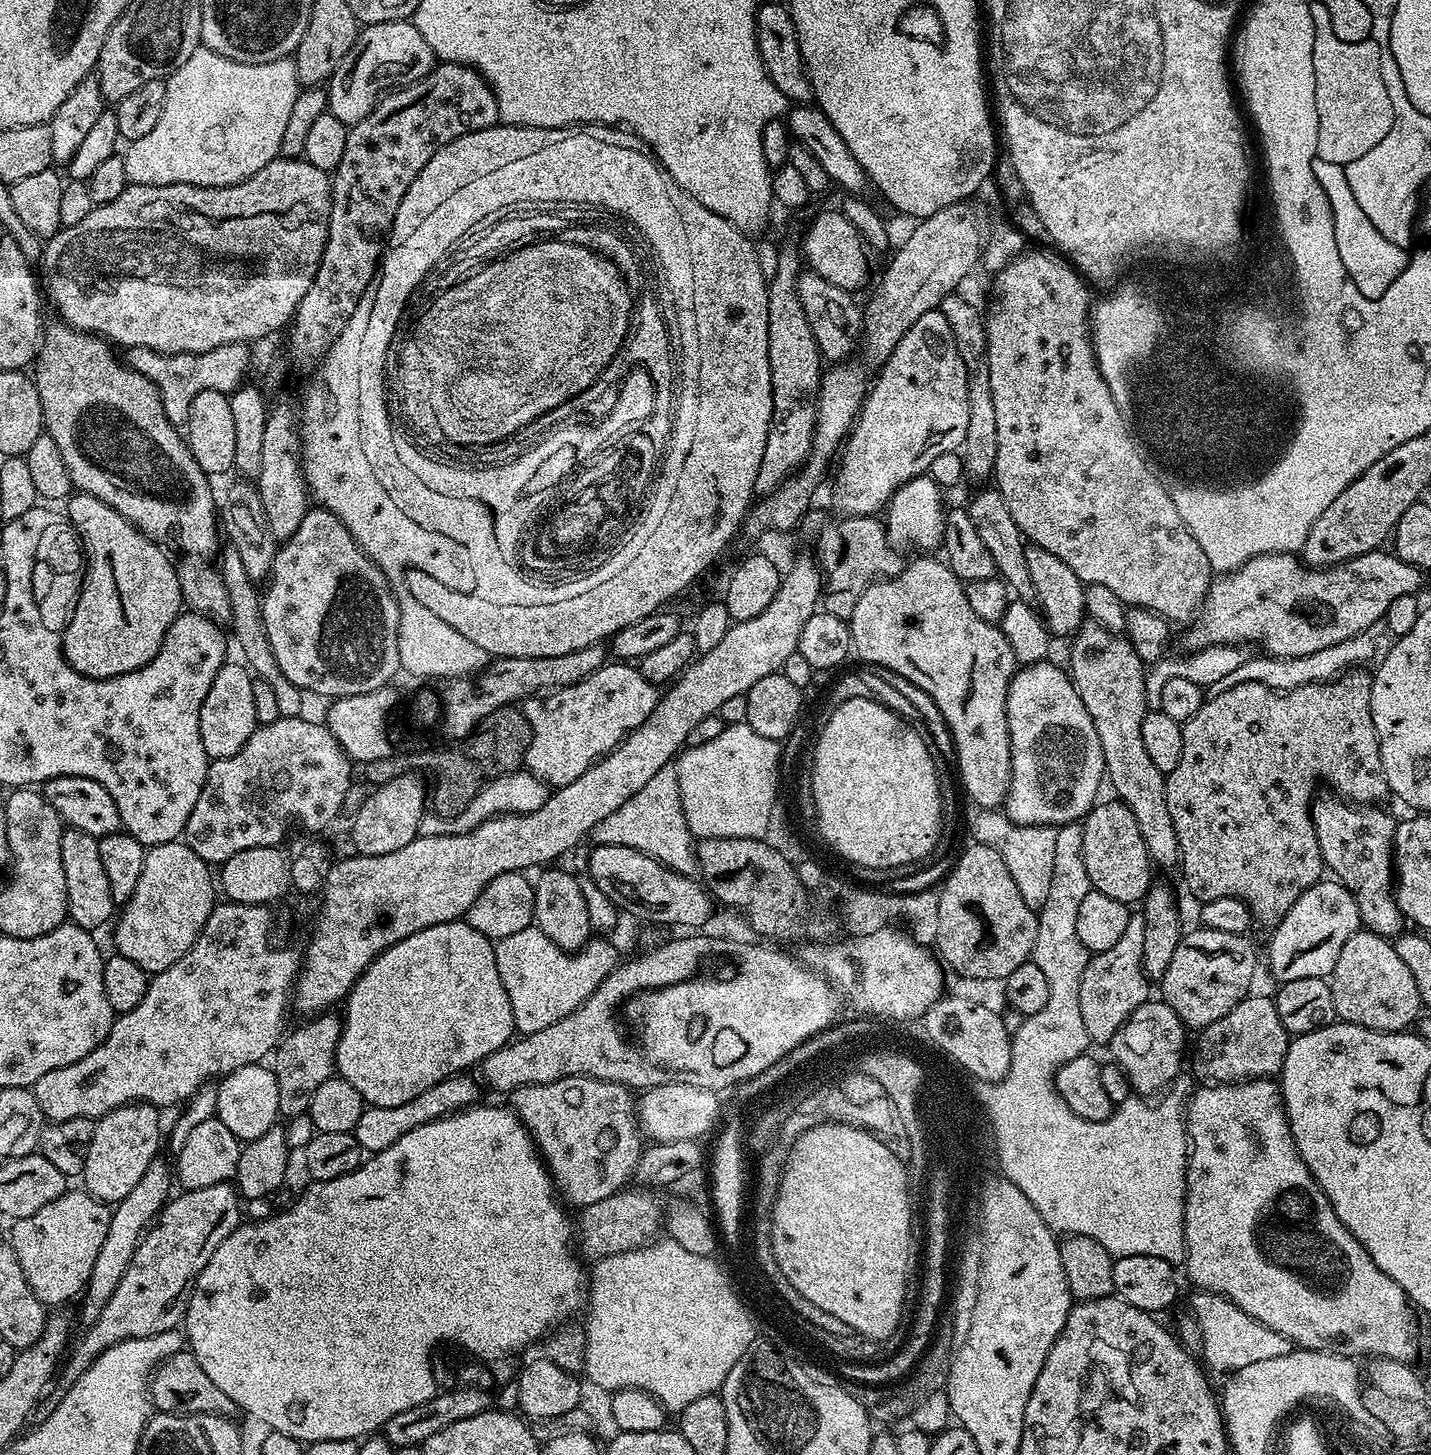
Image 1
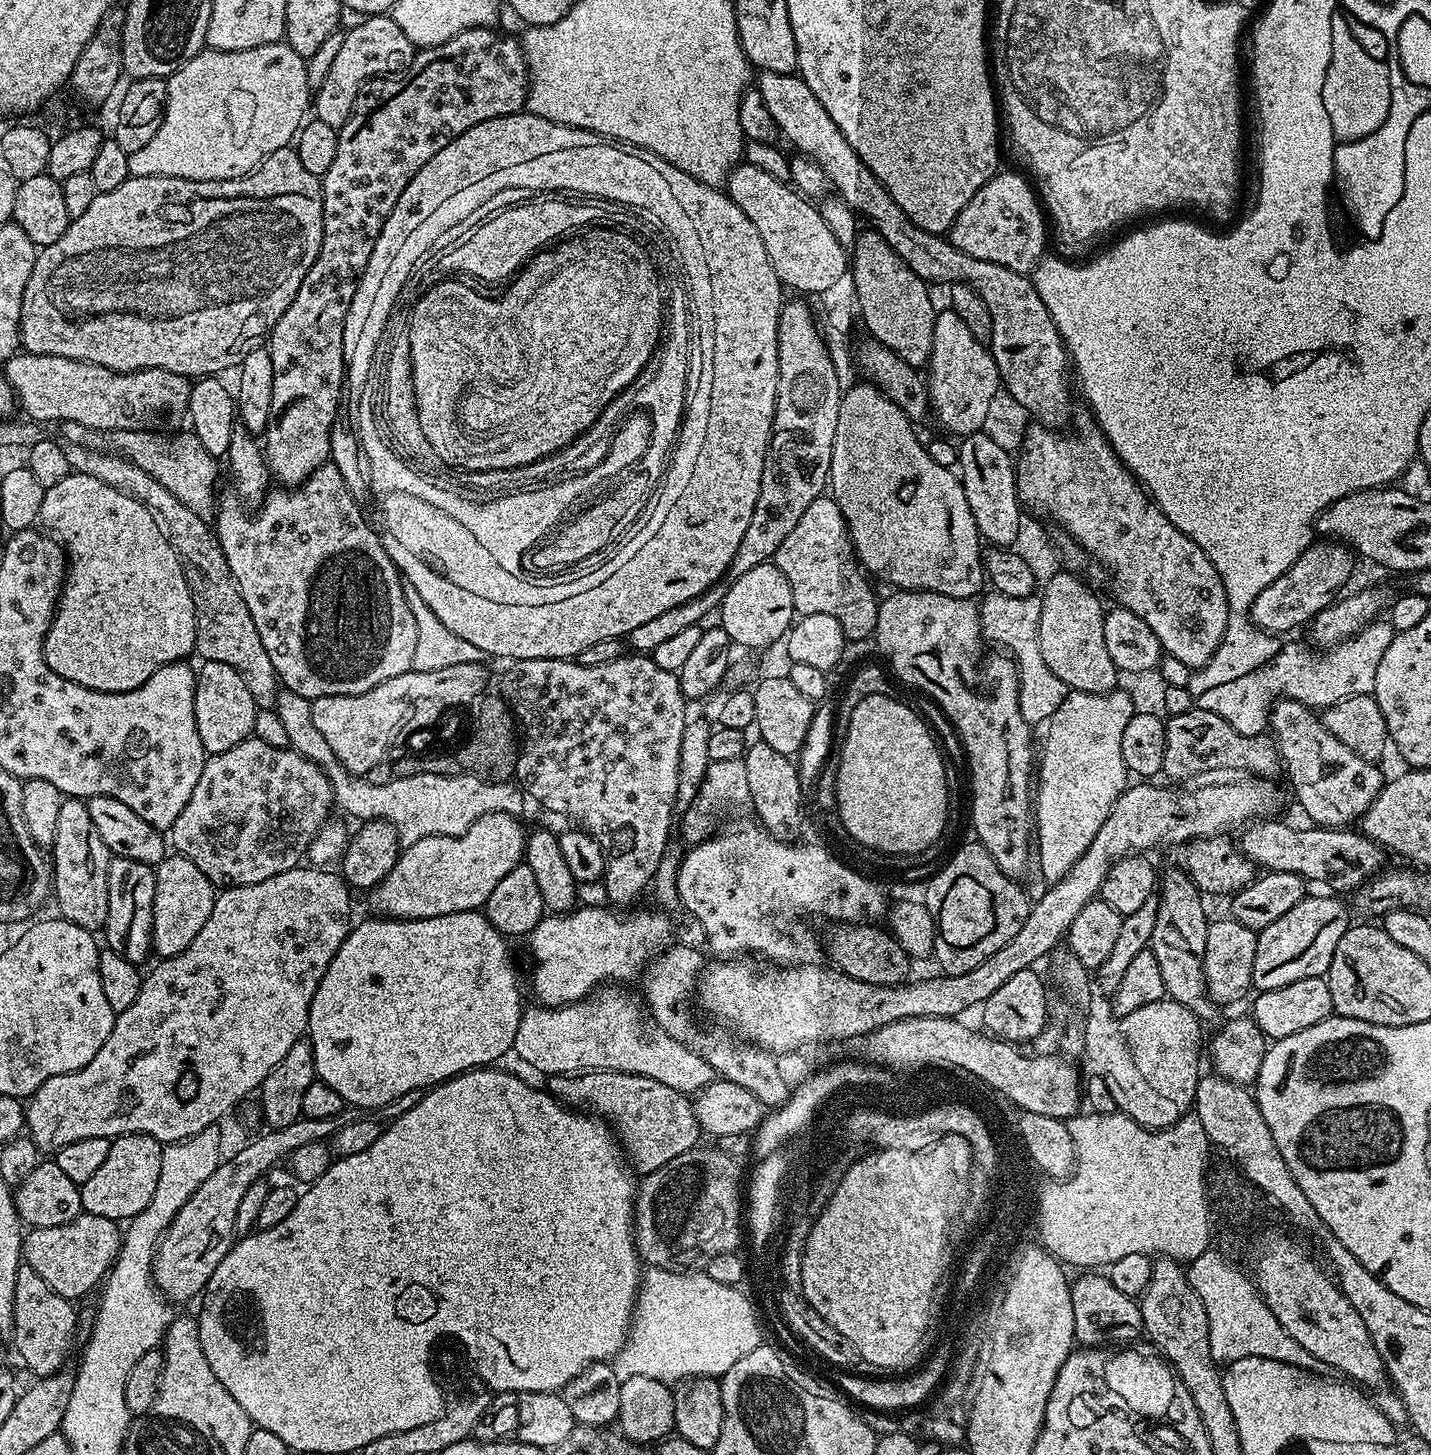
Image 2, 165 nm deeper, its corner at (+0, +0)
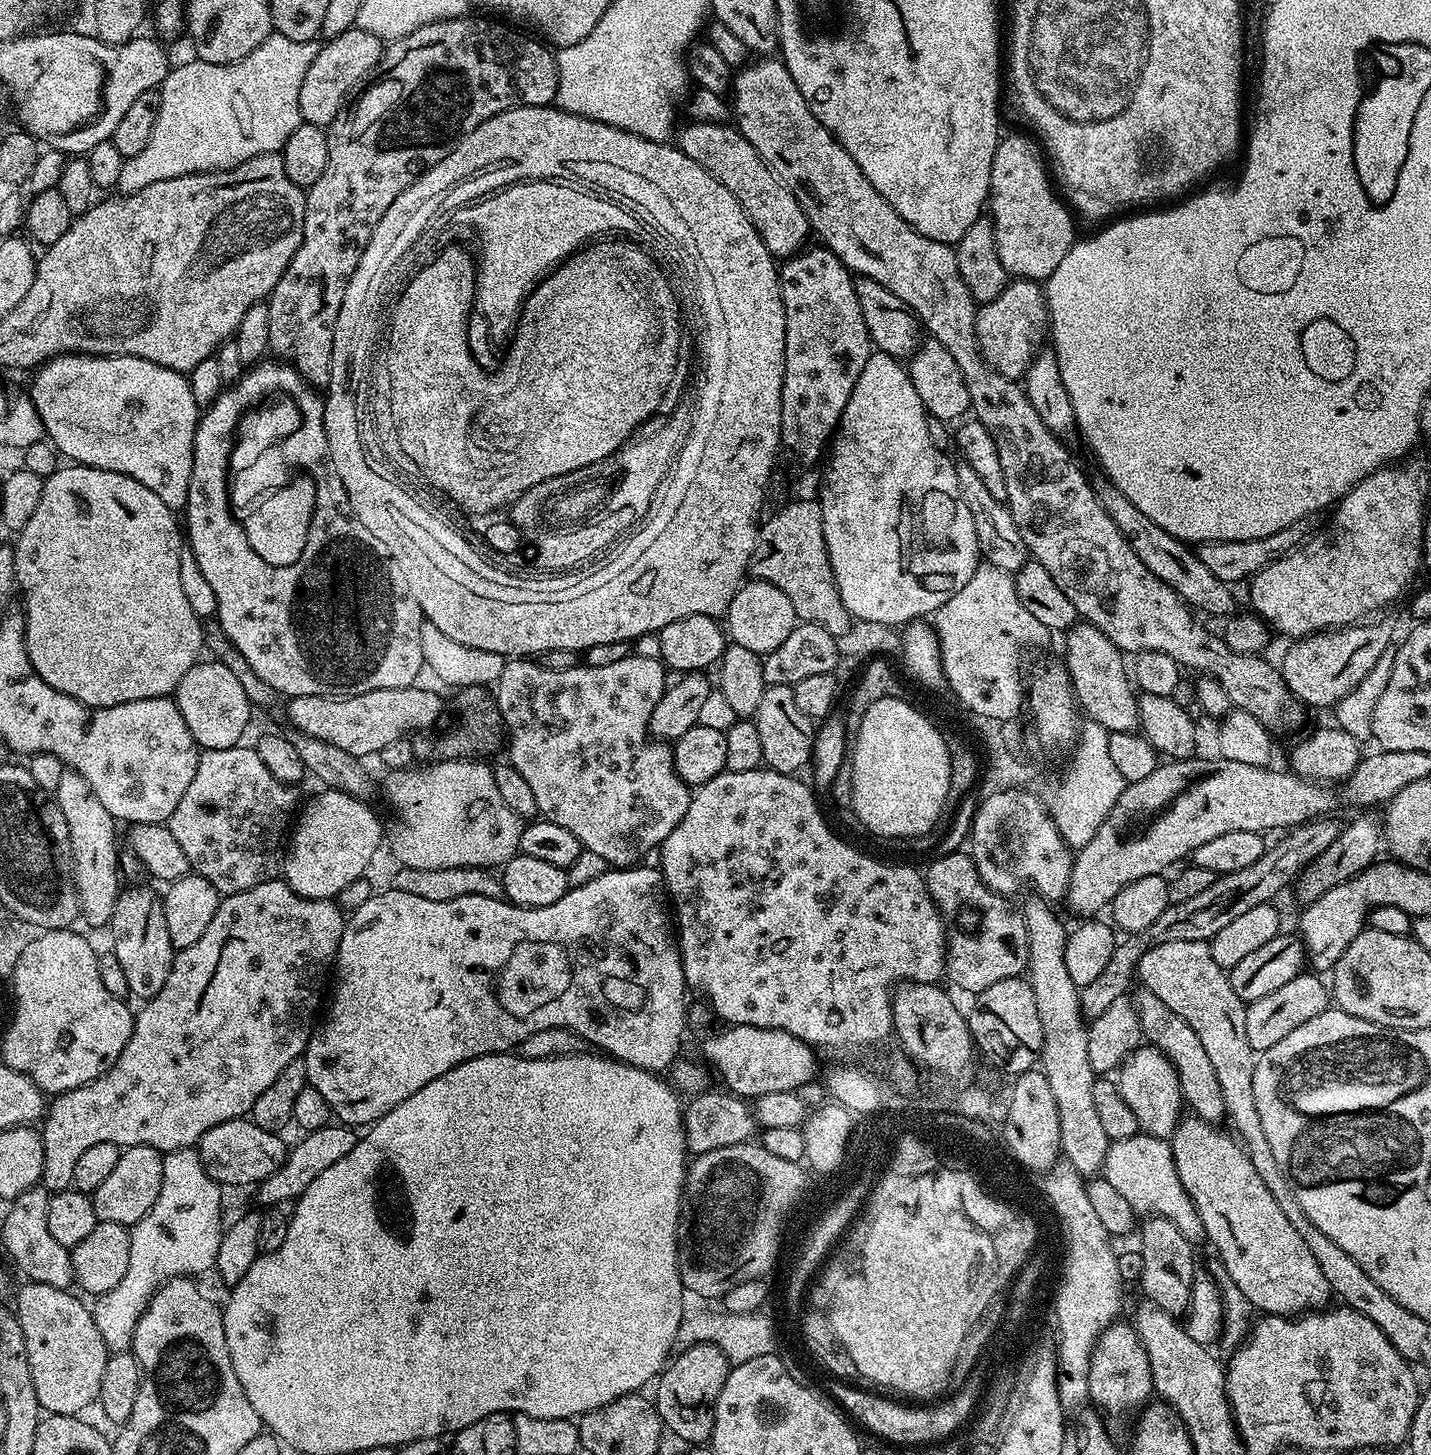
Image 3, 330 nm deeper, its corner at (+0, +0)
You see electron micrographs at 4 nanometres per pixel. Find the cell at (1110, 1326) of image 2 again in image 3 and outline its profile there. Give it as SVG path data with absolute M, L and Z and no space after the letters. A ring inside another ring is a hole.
M1112 1323L1097 1338L1090 1358L1089 1374L1089 1401L1093 1405L1096 1403L1105 1417L1128 1416L1136 1411L1139 1413L1153 1399L1150 1358L1146 1358L1146 1350L1142 1346L1140 1335L1131 1323Z

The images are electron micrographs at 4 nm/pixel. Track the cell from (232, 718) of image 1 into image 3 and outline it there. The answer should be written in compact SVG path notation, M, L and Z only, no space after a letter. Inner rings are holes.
M215 658L206 660L186 670L186 678L178 682L174 699L178 710L182 710L182 718L186 718L186 726L190 726L190 734L197 746L204 750L235 748L243 741L240 739L248 728L254 705L246 690L242 690L242 682L234 678L234 673L225 664Z

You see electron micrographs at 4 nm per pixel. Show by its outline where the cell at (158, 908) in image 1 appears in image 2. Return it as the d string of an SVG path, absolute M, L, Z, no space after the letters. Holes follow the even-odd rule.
M179 854L165 855L155 869L152 952L160 958L177 956L198 938L198 930L206 926L206 918L210 918L210 910L214 910L218 892L194 862Z

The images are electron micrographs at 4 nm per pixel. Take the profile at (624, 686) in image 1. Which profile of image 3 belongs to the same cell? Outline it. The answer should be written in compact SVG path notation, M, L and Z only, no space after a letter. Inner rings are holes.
M630 654L626 658L618 658L618 662L613 662L610 666L584 664L570 670L546 670L532 658L508 658L505 659L502 674L494 685L496 705L502 714L506 729L507 759L518 770L518 774L522 774L522 778L526 778L527 784L530 785L530 790L534 794L537 813L543 819L558 822L558 826L570 830L570 834L574 834L574 838L578 838L578 842L587 851L606 858L606 862L612 868L630 868L639 865L643 861L640 859L651 848L652 851L659 849L664 839L674 830L674 826L678 826L678 822L682 822L682 818L692 801L689 785L684 783L683 778L675 770L673 749L665 741L653 738L648 730L648 719L654 706L658 706L666 687L666 679L664 680L666 669L655 655L652 656Z

